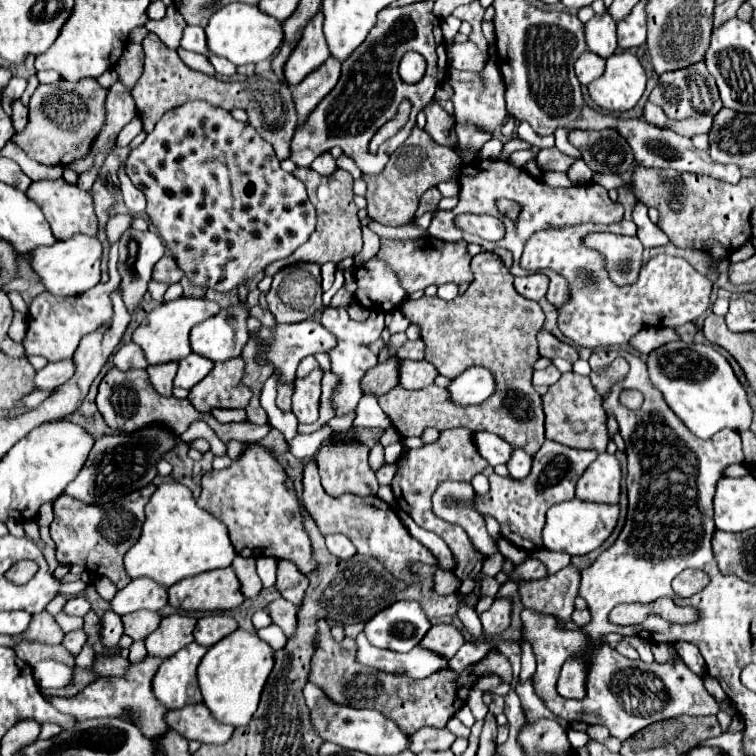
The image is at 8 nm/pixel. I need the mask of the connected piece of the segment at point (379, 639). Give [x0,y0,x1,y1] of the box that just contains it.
[365,600,431,652]

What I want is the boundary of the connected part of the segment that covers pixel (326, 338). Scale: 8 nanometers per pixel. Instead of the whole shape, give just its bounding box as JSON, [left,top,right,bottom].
[253,320,335,412]

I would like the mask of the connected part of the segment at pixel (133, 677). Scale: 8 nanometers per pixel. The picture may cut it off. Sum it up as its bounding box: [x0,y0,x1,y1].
[45,656,167,740]

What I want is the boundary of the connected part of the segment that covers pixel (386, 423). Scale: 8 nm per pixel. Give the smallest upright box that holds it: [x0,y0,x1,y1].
[353,396,391,430]

